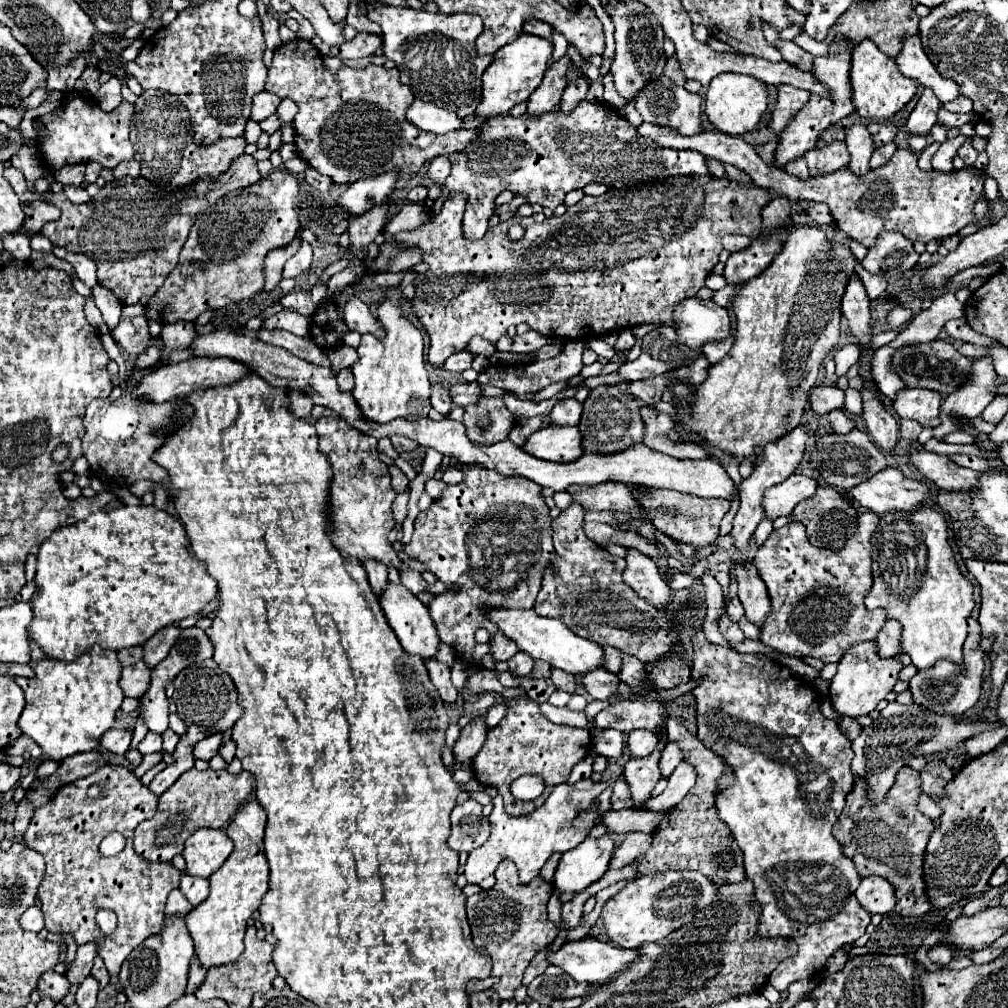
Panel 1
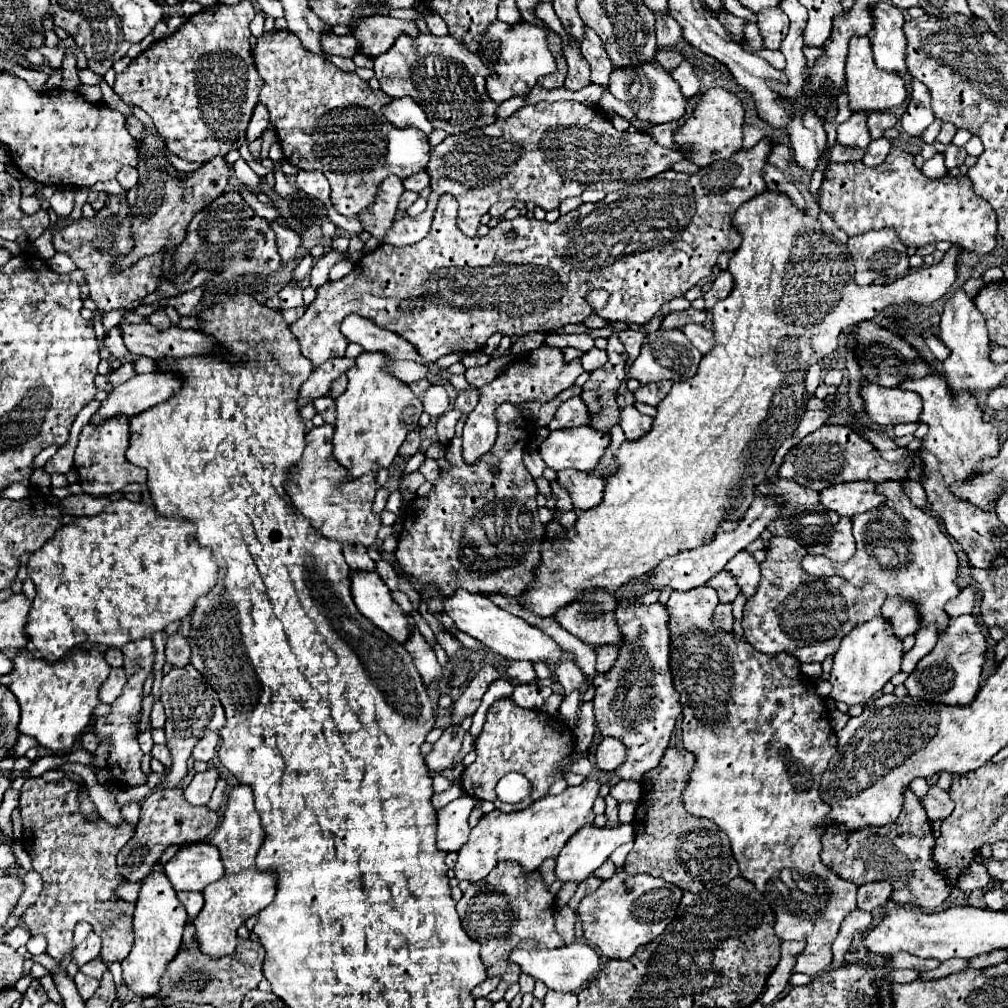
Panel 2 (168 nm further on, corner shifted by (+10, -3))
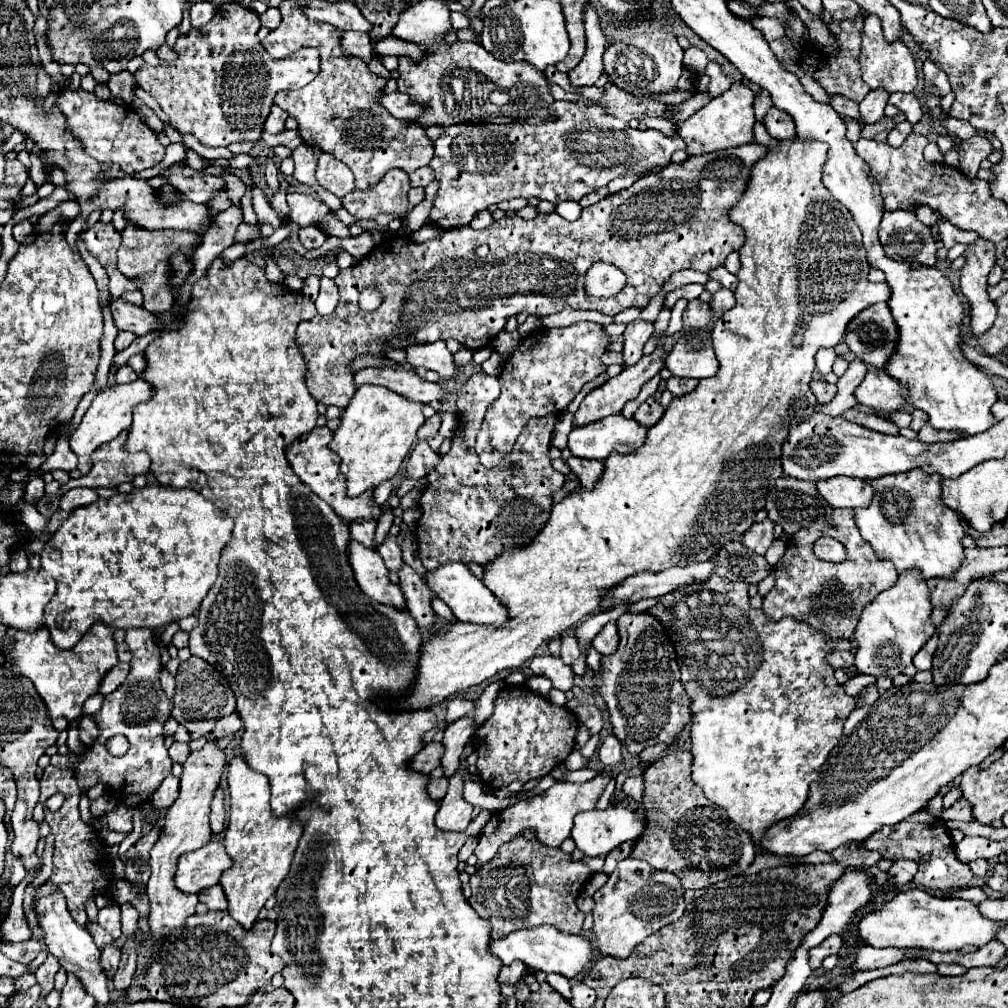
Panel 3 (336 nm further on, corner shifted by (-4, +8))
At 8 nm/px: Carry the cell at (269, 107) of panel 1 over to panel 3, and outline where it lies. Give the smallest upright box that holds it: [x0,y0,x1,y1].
[264,104,288,134]

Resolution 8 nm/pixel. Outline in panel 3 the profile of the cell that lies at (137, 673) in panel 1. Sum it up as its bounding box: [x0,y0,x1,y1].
[100,662,130,696]

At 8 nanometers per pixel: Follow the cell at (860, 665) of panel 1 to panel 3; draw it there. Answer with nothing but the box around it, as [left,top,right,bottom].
[854,570,936,678]

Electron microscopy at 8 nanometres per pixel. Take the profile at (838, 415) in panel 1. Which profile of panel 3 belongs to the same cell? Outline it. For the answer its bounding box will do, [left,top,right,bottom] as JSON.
[810,380,836,404]

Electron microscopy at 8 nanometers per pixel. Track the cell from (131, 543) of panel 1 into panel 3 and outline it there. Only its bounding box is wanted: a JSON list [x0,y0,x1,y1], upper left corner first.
[40,486,232,650]

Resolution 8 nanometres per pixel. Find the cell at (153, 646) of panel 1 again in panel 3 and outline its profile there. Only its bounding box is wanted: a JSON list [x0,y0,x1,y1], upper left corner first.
[70,628,172,798]

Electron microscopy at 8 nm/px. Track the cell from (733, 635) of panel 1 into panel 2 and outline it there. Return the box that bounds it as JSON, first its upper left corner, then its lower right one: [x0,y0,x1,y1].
[714,603,734,631]

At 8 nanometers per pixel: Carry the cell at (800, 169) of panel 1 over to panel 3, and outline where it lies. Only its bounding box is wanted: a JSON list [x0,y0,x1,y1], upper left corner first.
[764,108,796,140]

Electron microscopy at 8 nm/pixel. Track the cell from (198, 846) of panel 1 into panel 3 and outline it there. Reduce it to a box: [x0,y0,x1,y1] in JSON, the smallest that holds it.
[174,840,232,894]

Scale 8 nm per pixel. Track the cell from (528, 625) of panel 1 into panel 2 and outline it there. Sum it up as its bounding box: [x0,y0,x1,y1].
[442,589,562,663]

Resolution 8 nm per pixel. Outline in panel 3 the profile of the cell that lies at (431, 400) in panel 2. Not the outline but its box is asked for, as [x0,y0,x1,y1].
[354,368,452,402]

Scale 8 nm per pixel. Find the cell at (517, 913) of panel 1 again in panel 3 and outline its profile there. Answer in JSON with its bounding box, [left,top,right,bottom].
[470,832,590,940]

